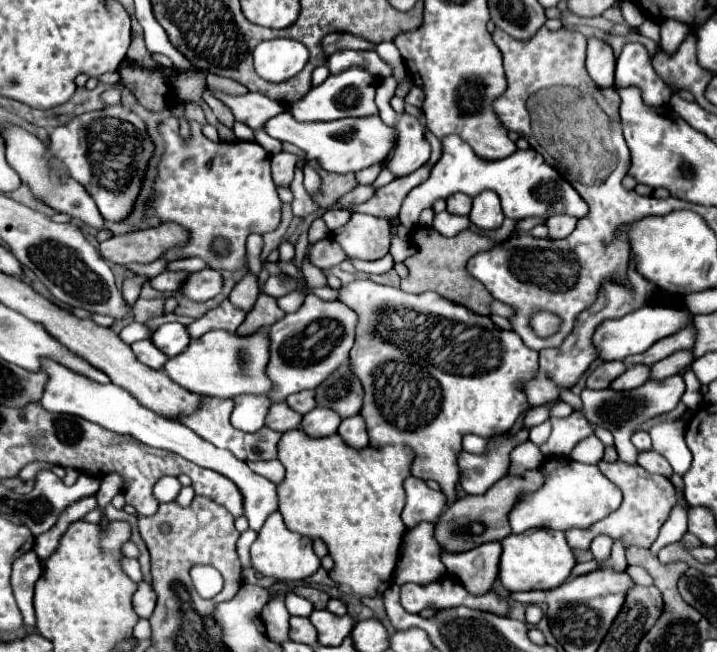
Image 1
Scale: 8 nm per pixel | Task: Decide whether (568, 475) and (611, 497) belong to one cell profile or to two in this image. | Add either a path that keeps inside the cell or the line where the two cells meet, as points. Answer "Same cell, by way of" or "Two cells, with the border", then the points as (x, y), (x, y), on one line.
Same cell, by way of (590, 487)

